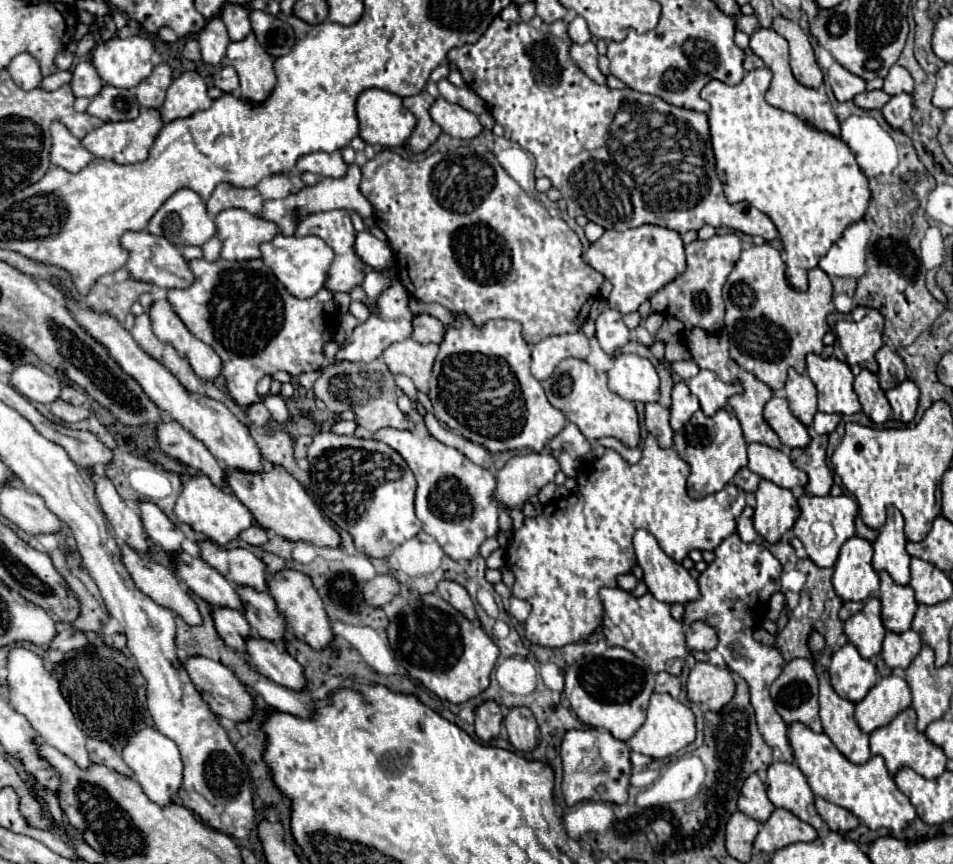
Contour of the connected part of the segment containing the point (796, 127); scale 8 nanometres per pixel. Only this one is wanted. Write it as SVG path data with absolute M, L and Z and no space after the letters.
M766 67L748 71L746 77L734 87L714 79L702 89L702 99L706 99L712 107L708 113L712 149L726 199L730 203L748 201L774 221L783 245L781 256L786 264L786 278L792 287L806 291L806 271L818 265L818 261L828 253L832 243L842 237L848 225L864 219L870 203L868 177L862 173L854 153L840 137L812 127L794 113L770 107L764 101L764 93L768 91L770 79L772 71Z

